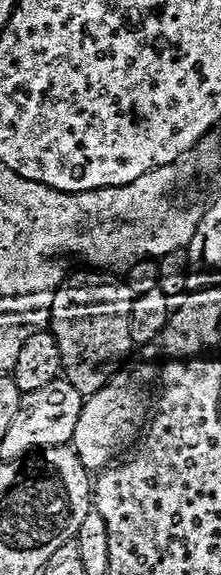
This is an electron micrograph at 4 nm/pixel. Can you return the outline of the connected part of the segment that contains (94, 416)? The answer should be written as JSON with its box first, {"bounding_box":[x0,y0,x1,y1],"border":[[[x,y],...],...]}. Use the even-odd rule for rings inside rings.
{"bounding_box":[71,377,155,470],"border":[[[112,377],[99,390],[84,399],[75,424],[71,446],[87,470],[106,467],[121,448],[140,435],[149,413],[149,402],[155,384],[127,384],[125,378]]]}

